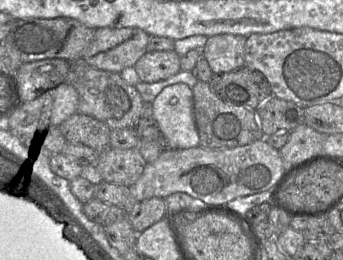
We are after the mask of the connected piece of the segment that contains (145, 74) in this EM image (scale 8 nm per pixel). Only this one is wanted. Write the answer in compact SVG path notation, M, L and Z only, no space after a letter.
M147 51L135 63L139 80L154 83L181 71L180 56L173 51Z

